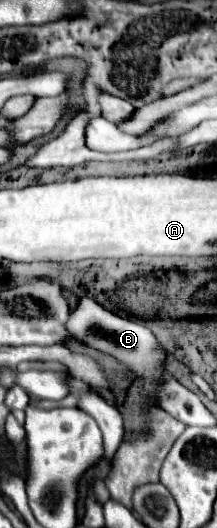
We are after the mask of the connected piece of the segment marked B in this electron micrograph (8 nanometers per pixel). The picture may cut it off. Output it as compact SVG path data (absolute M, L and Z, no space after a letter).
M88 297L80 299L78 309L70 315L68 327L72 329L76 339L86 341L94 349L116 357L120 363L124 363L128 367L134 367L138 363L146 363L150 359L152 359L154 367L162 367L162 361L166 359L166 351L158 345L154 333L144 325L144 321L134 319L134 317L120 317Z

